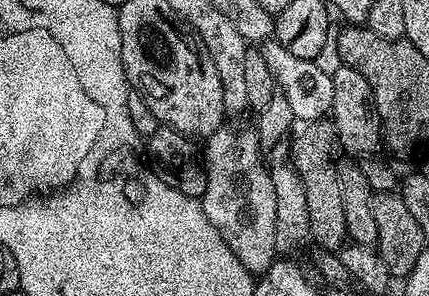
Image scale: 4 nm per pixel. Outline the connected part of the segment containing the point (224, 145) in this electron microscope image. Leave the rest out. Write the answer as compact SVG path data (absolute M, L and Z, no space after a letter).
M221 122L212 132L210 141L202 150L202 159L208 168L206 177L206 210L210 225L230 245L234 257L242 261L253 277L270 269L277 258L275 247L275 195L269 164L260 156L262 144L251 122Z

